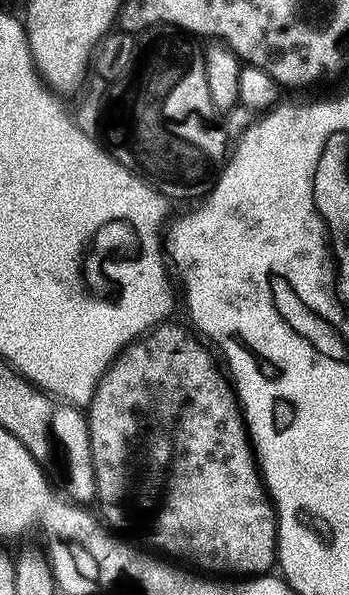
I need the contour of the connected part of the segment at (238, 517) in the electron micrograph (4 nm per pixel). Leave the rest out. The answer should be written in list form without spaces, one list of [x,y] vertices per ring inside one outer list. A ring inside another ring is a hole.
[[[172,323],[156,325],[151,332],[147,332],[145,336],[123,348],[114,363],[106,370],[104,377],[100,379],[92,403],[87,407],[90,446],[96,475],[96,500],[102,510],[101,517],[109,527],[116,530],[132,526],[138,528],[143,524],[145,532],[149,534],[154,545],[174,555],[171,557],[175,559],[188,560],[196,564],[197,566],[194,566],[197,569],[212,570],[214,572],[211,573],[222,576],[234,574],[233,576],[255,578],[259,575],[267,575],[276,564],[276,511],[268,492],[264,489],[264,481],[256,463],[256,453],[251,440],[248,439],[248,428],[244,425],[244,414],[240,410],[239,402],[236,401],[236,391],[232,388],[232,381],[226,375],[225,369],[218,363],[213,349],[191,327],[183,328],[180,324]]]

